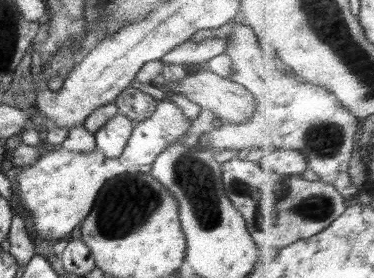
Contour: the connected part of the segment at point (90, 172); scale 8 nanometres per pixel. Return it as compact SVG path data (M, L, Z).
M57 146L19 175L19 197L33 220L36 233L43 239L68 239L69 233L93 210L99 191L108 180L106 157L97 148L91 153L75 153Z

